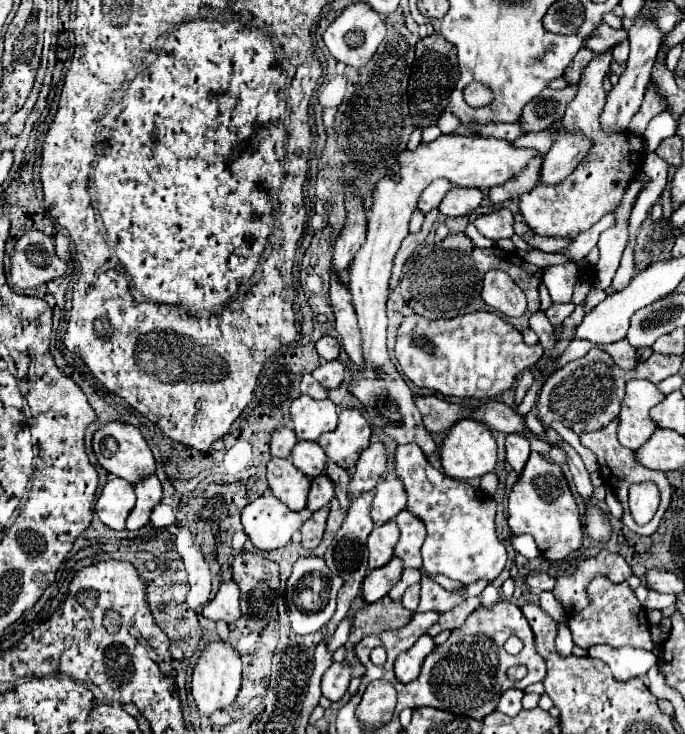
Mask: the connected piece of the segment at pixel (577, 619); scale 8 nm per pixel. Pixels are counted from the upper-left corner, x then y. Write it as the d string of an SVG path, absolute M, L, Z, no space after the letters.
M597 575L587 585L587 597L591 599L591 603L581 613L573 615L569 621L575 645L583 649L589 649L591 645L599 643L609 645L613 649L619 647L639 647L645 651L655 649L649 637L649 621L645 621L645 611L627 583L611 583L609 577Z

